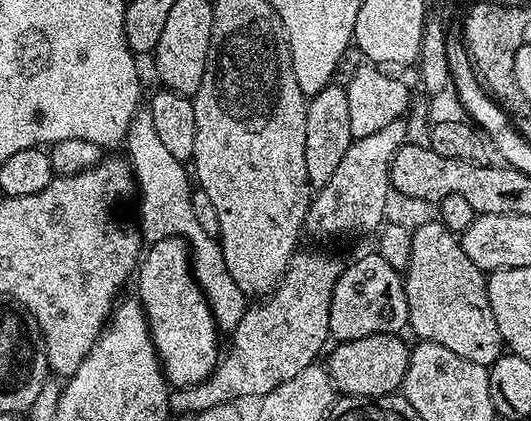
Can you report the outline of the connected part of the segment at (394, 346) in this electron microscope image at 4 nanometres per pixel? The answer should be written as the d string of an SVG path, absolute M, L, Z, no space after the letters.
M386 332L369 334L369 338L344 340L330 349L331 357L325 367L331 382L344 396L389 396L398 393L403 386L405 370L409 368L411 348L402 335Z

